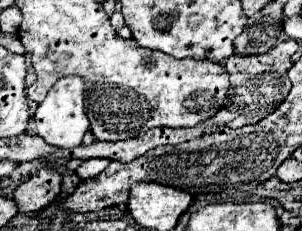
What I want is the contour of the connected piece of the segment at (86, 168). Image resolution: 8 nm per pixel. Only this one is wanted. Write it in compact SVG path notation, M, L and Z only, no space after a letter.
M92 158L92 160L82 162L82 166L76 170L76 174L78 174L82 180L94 178L94 176L98 176L108 164L110 164L110 160L106 160L106 158Z

